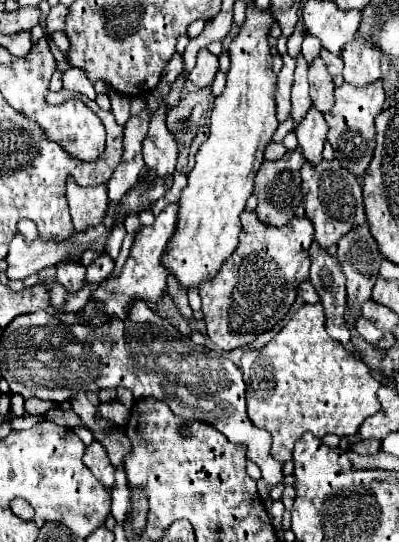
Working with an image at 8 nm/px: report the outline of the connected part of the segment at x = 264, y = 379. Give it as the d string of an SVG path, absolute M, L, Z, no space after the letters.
M305 303L291 321L279 331L279 335L269 341L263 349L247 351L241 357L239 365L245 385L247 385L247 411L253 425L263 427L273 437L271 455L277 461L291 461L295 441L305 433L311 431L315 437L323 437L327 433L355 435L359 425L375 415L381 407L377 401L377 389L381 383L367 371L365 363L359 363L355 355L351 355L339 341L331 339L325 331L325 313L321 303Z

